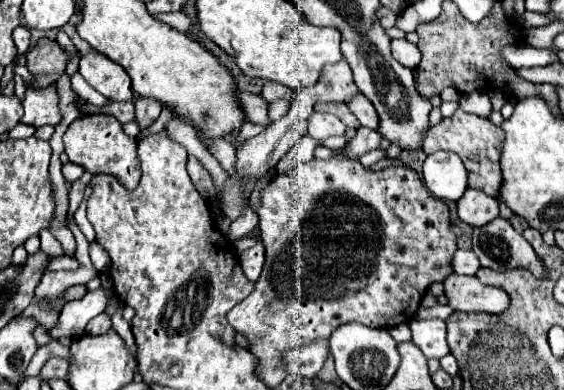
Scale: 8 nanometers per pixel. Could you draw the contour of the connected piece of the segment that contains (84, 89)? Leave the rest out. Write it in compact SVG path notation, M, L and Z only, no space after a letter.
M76 72L71 78L71 88L80 97L82 97L87 103L96 106L105 106L109 103L109 100L105 98L102 94L94 90L85 79Z

